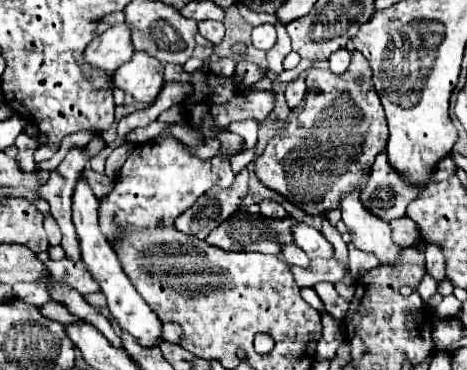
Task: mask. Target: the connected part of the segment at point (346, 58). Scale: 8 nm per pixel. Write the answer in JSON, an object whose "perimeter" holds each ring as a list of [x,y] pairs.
{"perimeter":[[[338,50],[338,52],[334,52],[334,54],[328,58],[328,62],[330,62],[330,70],[336,72],[336,74],[340,74],[340,72],[344,72],[344,70],[348,68],[348,64],[350,64],[350,52],[348,52],[348,50]]]}

